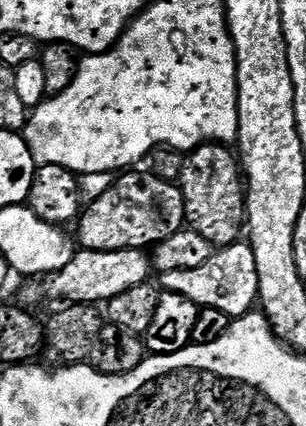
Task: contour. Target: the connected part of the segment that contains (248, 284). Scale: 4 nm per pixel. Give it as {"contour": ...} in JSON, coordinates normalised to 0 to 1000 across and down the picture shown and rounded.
{"contour":[[[797,561],[709,582],[693,603],[673,608],[673,617],[660,617],[660,627],[621,627],[595,636],[520,643],[516,667],[526,681],[595,692],[670,725],[725,730],[752,749],[827,732],[850,695],[830,589],[820,573]]]}

